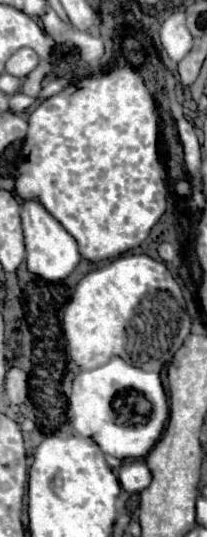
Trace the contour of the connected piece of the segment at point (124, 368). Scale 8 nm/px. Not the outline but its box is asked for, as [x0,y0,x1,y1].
[70,357,168,459]

